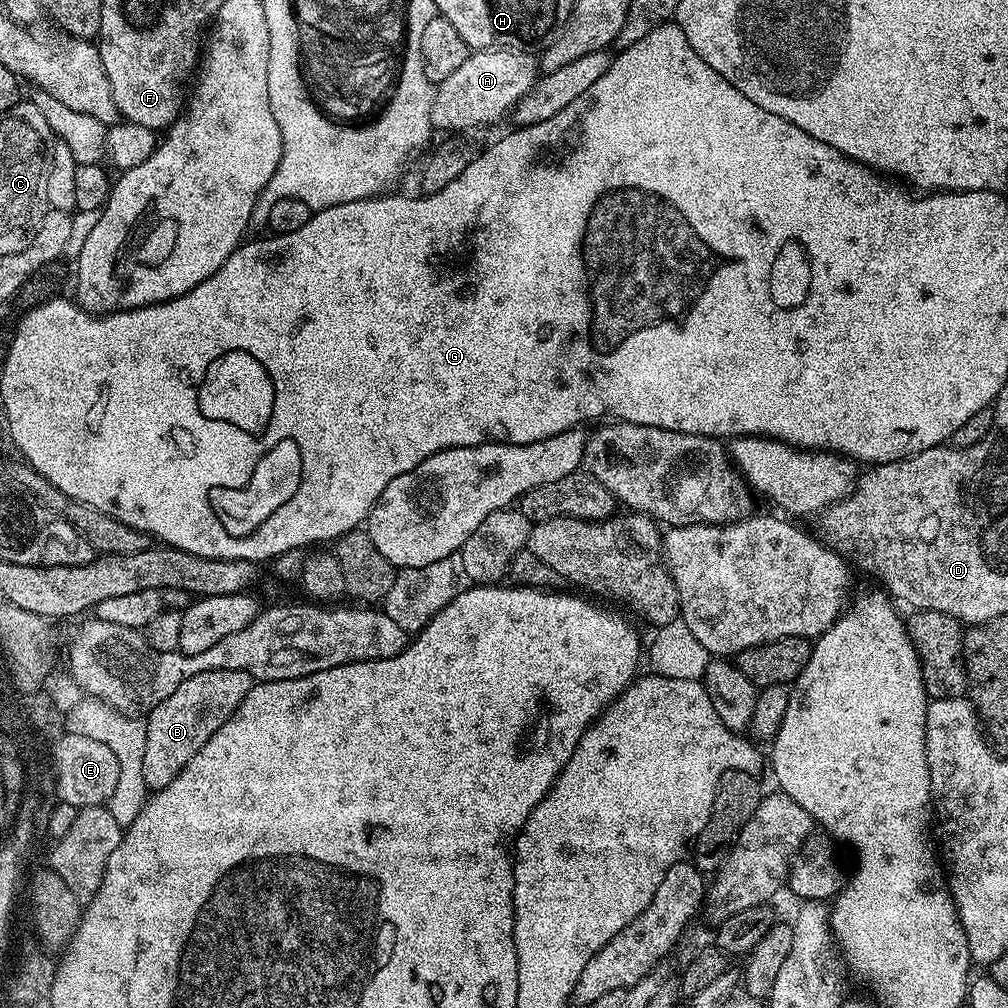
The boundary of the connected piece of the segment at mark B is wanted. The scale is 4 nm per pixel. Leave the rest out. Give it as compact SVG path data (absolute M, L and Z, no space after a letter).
M218 670L194 674L194 678L186 678L186 682L182 682L182 686L178 686L178 690L174 690L174 694L166 698L166 702L154 706L151 712L147 713L146 754L142 762L142 778L146 778L149 789L165 788L170 786L170 782L174 782L174 778L178 778L186 762L190 762L190 758L194 758L194 754L198 754L198 750L206 746L208 739L235 714L238 706L246 698L246 694L250 694L253 683L253 678L248 672Z

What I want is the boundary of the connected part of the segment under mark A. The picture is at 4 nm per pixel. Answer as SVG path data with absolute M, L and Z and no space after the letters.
M486 48L473 51L441 84L435 85L432 97L432 118L437 129L449 128L452 134L463 133L463 128L476 128L479 124L496 124L507 117L520 99L536 85L538 60L531 51L519 48Z

